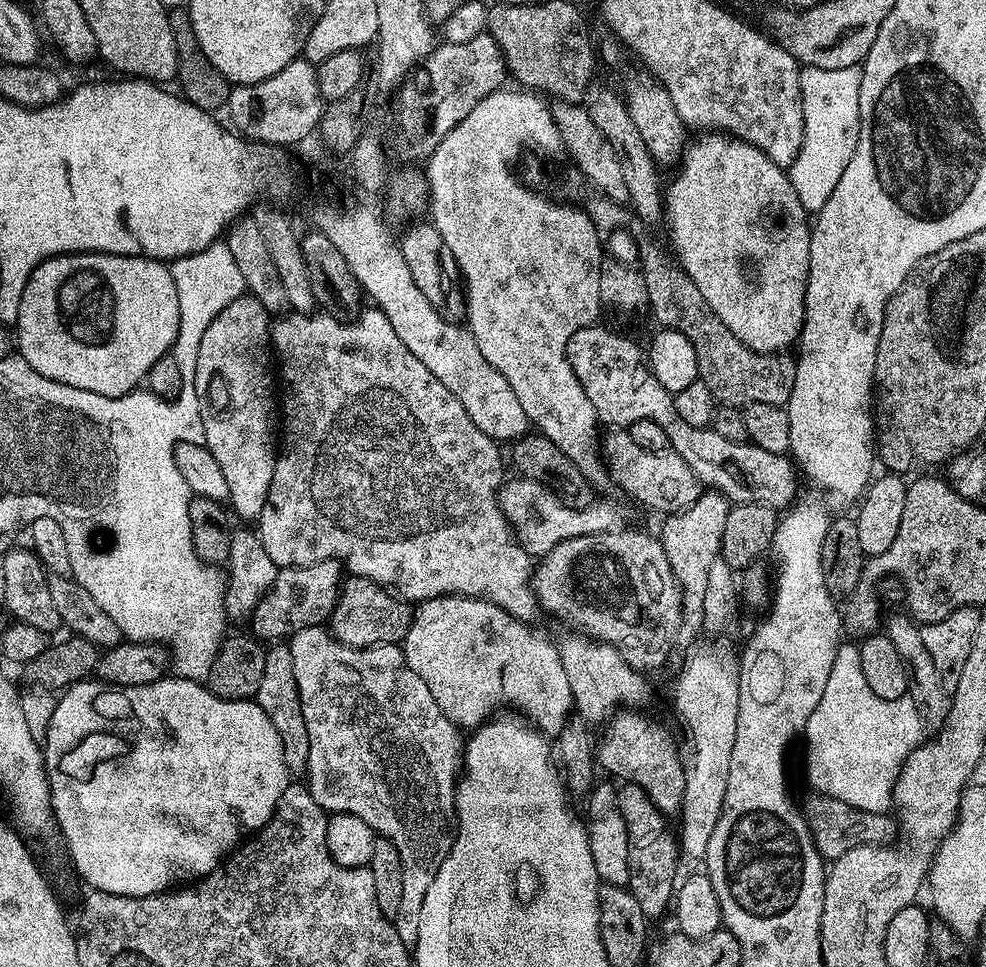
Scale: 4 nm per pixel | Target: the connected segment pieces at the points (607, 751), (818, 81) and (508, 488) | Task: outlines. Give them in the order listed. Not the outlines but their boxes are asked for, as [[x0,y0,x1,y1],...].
[[595,710,686,818],[787,67,862,214],[498,478,624,558]]

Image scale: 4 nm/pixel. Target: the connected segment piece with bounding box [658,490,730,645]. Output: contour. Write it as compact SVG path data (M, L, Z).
M704 490L696 502L678 512L665 515L664 525L658 531L662 550L666 550L666 562L674 570L674 576L682 594L682 622L680 623L679 643L691 645L700 627L705 627L706 586L710 586L710 566L721 559L722 533L726 531L726 514L730 502L720 492Z

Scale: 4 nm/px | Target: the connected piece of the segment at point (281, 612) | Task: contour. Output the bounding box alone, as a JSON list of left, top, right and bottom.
[251,560,342,642]

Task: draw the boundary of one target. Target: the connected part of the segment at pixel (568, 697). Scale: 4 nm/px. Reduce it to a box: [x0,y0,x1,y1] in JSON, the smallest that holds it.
[402,596,574,738]

